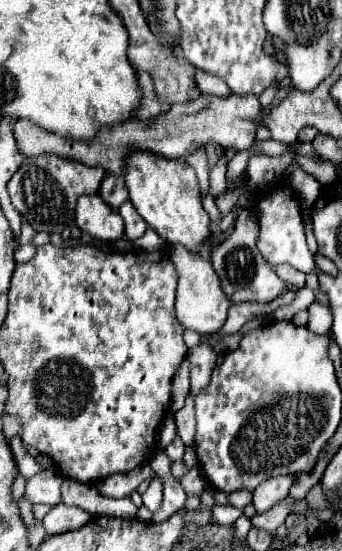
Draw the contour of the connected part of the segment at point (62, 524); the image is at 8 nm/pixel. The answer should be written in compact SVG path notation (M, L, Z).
M58 503L50 509L50 513L44 517L42 523L44 523L48 535L56 535L56 533L80 529L90 519L92 519L92 515L86 513L84 509L72 507L72 505L66 505L66 503Z

